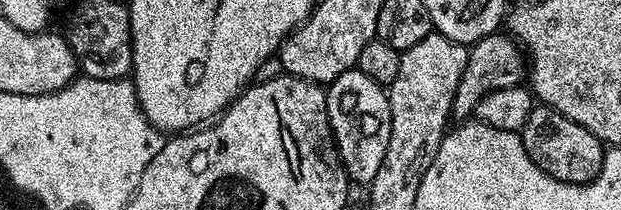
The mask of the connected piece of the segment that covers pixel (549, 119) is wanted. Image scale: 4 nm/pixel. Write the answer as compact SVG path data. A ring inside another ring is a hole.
M533 104L519 134L526 147L526 155L530 155L530 159L534 159L534 163L538 163L538 167L542 167L546 175L562 183L584 185L596 178L604 162L604 142L586 131L586 127L574 123L574 119L566 119L566 115L554 111L548 105Z

